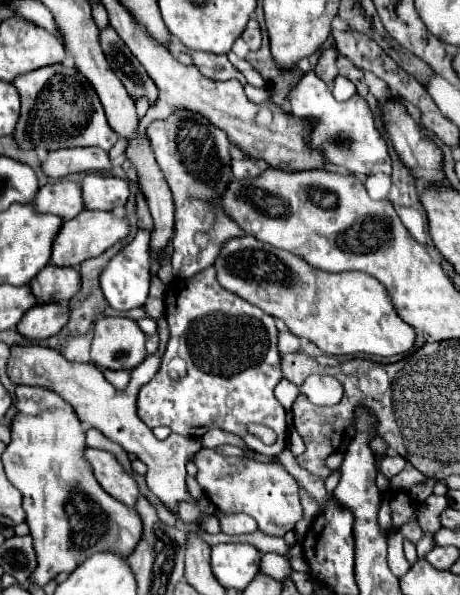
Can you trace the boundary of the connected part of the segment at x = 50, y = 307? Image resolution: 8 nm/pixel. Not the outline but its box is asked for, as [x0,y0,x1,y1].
[17,303,69,341]

